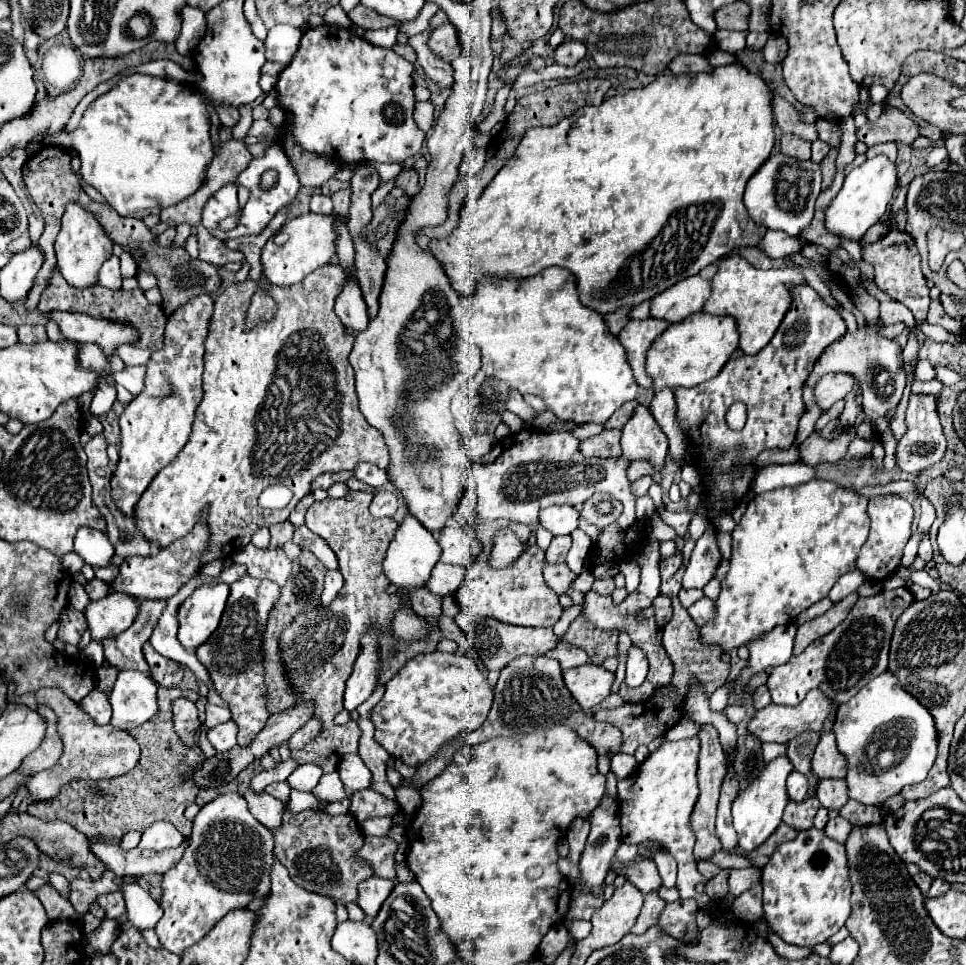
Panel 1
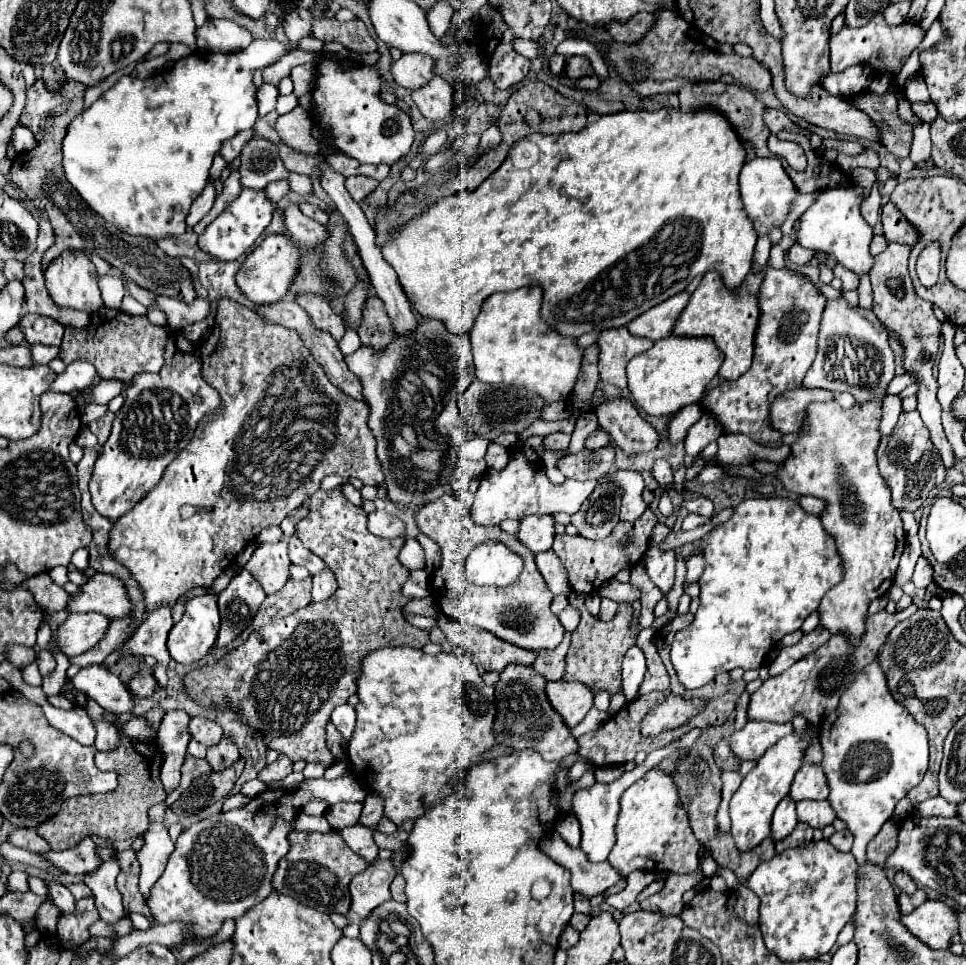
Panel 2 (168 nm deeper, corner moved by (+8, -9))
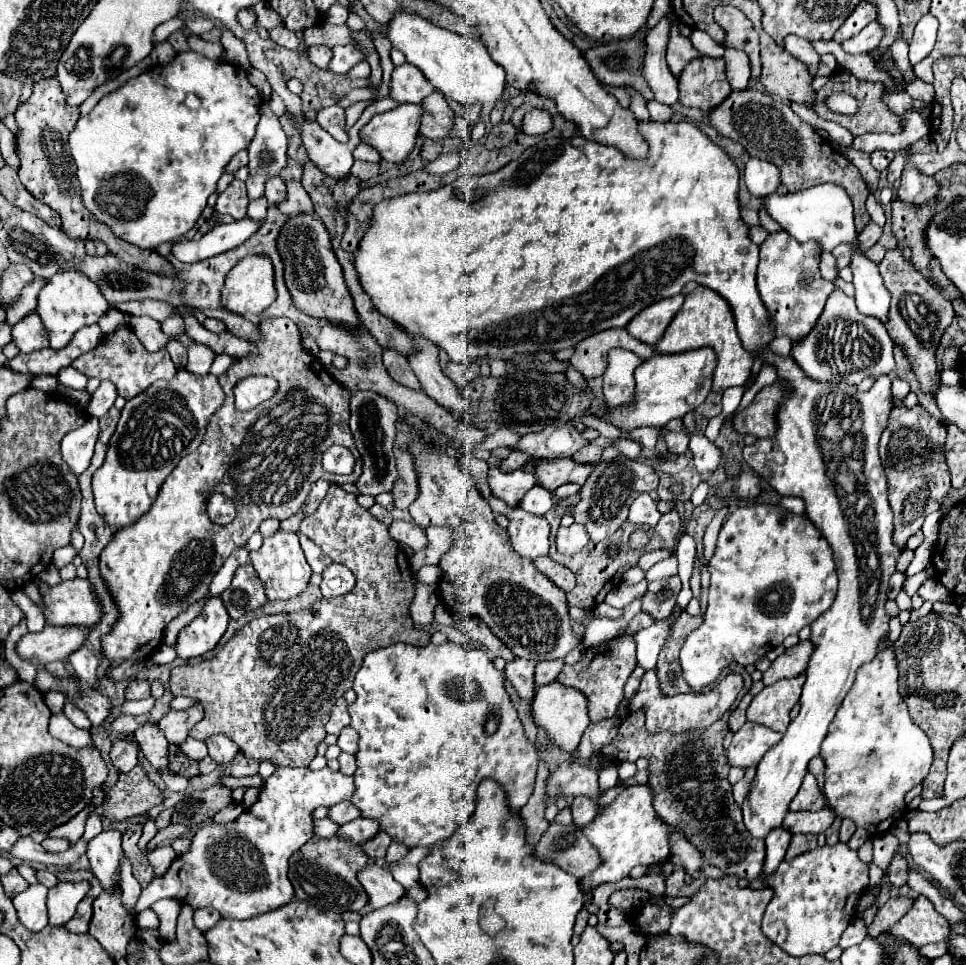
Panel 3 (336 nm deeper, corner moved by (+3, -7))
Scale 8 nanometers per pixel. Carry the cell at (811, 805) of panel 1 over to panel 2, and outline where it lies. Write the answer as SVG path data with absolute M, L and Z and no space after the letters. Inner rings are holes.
M797 823L797 827L791 831L791 835L787 835L785 839L775 843L777 853L789 849L789 847L799 847L803 843L809 843L813 839L813 827L809 827L809 823Z

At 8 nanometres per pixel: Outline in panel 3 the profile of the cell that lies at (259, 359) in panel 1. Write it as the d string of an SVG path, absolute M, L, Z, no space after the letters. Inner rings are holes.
M280 317L268 319L260 323L260 329L260 341L254 343L260 351L258 357L236 359L228 373L218 379L226 393L226 399L222 407L210 417L202 445L194 453L180 459L178 467L168 475L168 481L164 481L160 497L156 497L152 509L140 521L136 521L136 525L130 525L130 529L116 531L116 535L100 555L100 575L118 607L118 619L114 627L102 637L102 657L108 661L110 667L116 667L124 661L150 659L162 643L164 627L208 593L208 585L226 557L234 549L242 547L250 539L250 535L258 531L264 519L288 519L298 513L306 503L312 483L316 483L318 479L328 479L332 483L354 483L362 473L360 453L348 427L352 397L350 391L338 385L328 375L328 371L324 371L322 363L314 355L304 351L300 329L292 321L280 321ZM250 375L266 375L278 379L280 393L250 411L238 411L234 409L232 387L240 379ZM330 445L342 445L352 451L352 455L356 457L356 465L350 475L334 475L324 471L322 455ZM208 493L224 493L234 501L236 519L232 523L222 527L210 523L206 513Z

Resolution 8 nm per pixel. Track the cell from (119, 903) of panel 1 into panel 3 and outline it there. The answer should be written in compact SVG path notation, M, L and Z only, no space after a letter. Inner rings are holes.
M84 897L76 909L76 915L64 925L70 933L86 933L92 917L92 897Z

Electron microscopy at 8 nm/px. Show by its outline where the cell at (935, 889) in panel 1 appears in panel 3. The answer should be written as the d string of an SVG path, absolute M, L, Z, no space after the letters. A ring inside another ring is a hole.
M890 897L876 913L872 925L868 927L868 935L870 937L878 937L882 933L886 933L896 921L900 921L900 917L904 917L904 913L908 911L908 905L912 905L910 897Z

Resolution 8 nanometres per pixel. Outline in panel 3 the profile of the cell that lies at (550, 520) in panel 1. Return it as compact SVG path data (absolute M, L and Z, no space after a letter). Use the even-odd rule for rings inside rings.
M490 497L488 503L490 503L494 513L502 513L508 517L506 531L510 535L510 543L512 543L514 551L520 557L538 559L538 557L544 557L548 553L550 525L544 517L526 513L520 507L508 507L496 497Z

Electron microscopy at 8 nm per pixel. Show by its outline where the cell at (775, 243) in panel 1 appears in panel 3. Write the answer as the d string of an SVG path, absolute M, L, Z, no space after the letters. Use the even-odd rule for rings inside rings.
M822 251L820 271L822 271L822 277L828 279L828 281L836 281L838 279L838 267L836 267L836 259L832 257L832 253Z

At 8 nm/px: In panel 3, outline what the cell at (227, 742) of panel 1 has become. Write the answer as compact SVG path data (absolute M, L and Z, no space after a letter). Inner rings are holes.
M188 737L188 739L180 745L180 751L182 751L188 759L192 759L192 761L200 761L200 759L204 759L204 757L208 755L206 743L204 743L204 741L198 741L198 739L192 739L192 737Z

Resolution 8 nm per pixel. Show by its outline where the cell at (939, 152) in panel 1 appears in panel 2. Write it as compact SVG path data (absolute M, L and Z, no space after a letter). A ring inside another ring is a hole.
M923 123L915 129L915 137L913 137L913 145L911 145L911 155L909 159L915 165L927 163L931 161L931 139L929 139L929 123Z

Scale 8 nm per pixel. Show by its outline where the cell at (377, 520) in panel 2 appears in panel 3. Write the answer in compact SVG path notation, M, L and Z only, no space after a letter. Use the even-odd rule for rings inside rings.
M394 521L390 527L390 537L402 545L408 545L412 551L422 551L428 547L428 539L422 527L408 521Z

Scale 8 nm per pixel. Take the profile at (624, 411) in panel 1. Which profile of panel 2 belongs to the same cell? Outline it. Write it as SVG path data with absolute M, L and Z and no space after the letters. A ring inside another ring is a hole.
M597 429L597 431L593 431L589 437L587 437L587 441L585 441L585 447L587 449L601 449L601 447L607 447L609 445L609 433L605 431L605 429Z

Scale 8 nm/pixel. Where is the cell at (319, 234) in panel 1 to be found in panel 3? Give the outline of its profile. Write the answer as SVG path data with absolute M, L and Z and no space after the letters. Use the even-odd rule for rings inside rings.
M244 257L228 273L220 293L222 307L236 315L260 315L274 299L274 269L268 257Z

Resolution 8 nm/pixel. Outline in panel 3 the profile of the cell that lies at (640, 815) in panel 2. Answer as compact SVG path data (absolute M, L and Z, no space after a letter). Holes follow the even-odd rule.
M634 785L624 789L610 805L606 805L592 823L588 823L582 831L588 837L588 841L596 847L602 865L592 871L588 877L580 879L582 893L590 893L592 887L602 883L616 883L630 875L632 867L636 865L658 865L664 863L670 857L670 845L668 845L668 833L676 829L668 823L660 821L656 811L652 809L652 791L648 785Z

